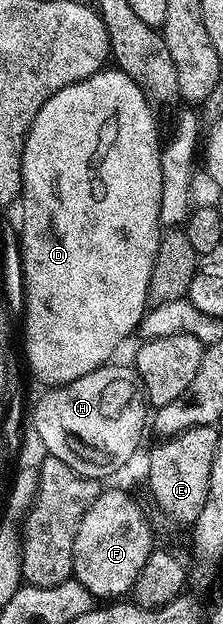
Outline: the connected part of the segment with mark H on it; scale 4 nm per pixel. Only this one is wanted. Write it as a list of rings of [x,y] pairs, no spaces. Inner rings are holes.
[[[130,364],[102,365],[81,379],[73,379],[68,385],[57,385],[46,390],[47,394],[35,405],[35,433],[46,452],[73,467],[83,477],[104,479],[111,477],[139,449],[143,437],[143,424],[149,421],[149,402],[143,389],[143,380]]]

